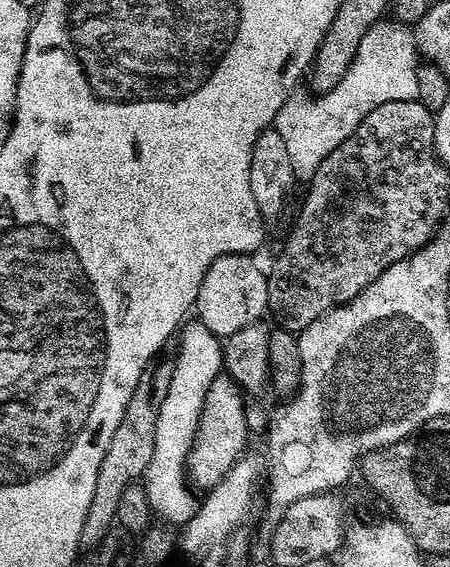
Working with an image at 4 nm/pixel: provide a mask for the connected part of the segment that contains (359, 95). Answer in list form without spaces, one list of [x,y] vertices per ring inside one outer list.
[[[379,19],[367,28],[361,41],[357,43],[355,54],[345,73],[330,89],[320,92],[317,101],[311,97],[291,95],[277,111],[273,127],[279,132],[281,139],[285,139],[285,151],[296,178],[310,179],[315,168],[342,141],[349,139],[361,119],[369,115],[371,105],[367,101],[367,85],[378,103],[416,100],[416,62],[407,61],[403,65],[403,57],[413,53],[409,44],[413,37],[412,30],[398,20],[387,20]]]

